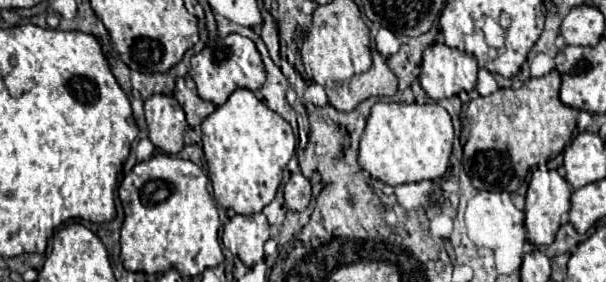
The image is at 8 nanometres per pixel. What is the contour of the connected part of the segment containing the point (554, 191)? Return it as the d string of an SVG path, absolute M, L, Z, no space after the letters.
M537 168L527 188L525 196L525 228L527 228L527 242L533 246L549 246L555 240L555 234L561 226L563 214L569 212L569 196L571 188L557 170Z

